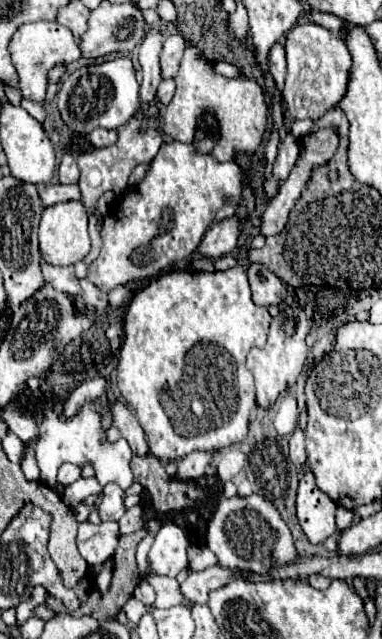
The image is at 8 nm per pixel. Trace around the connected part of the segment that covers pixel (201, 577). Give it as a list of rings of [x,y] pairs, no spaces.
[[[213,565],[203,571],[191,571],[187,581],[181,583],[181,591],[189,603],[205,605],[211,591],[215,591],[235,579],[245,577],[245,573],[249,573],[249,571],[231,569],[231,567],[223,567],[223,565]]]

